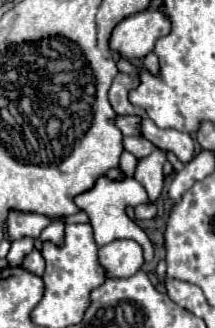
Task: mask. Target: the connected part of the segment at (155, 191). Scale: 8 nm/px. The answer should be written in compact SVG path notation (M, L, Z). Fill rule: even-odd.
M154 149L152 155L138 161L134 177L144 185L144 189L148 191L150 201L156 201L162 193L162 187L164 187L162 165L164 163L166 163L166 153L160 151L160 149Z

